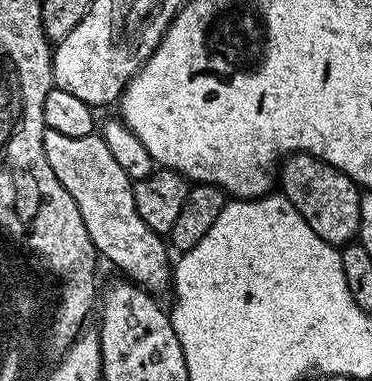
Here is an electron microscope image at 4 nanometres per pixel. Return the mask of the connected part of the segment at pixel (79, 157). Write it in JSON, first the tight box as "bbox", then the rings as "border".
{"bbox":[44,129,174,296],"border":[[[45,129],[44,155],[62,188],[74,196],[74,204],[78,204],[78,212],[82,212],[86,232],[90,232],[97,255],[103,261],[105,258],[113,262],[125,279],[144,287],[153,296],[160,296],[167,286],[169,289],[174,282],[174,266],[170,258],[168,262],[169,247],[165,239],[146,228],[142,216],[138,216],[138,208],[134,208],[134,183],[122,172],[99,133],[71,138]]]}

